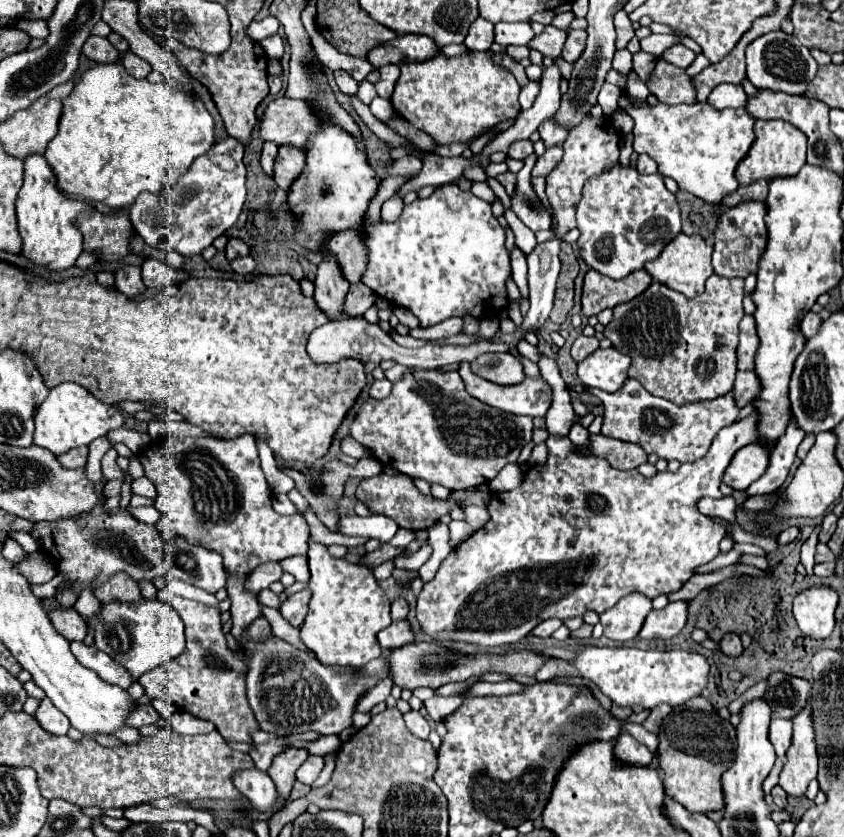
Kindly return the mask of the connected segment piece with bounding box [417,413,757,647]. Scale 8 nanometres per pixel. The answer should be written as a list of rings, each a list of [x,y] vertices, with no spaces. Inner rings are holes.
[[[751,413],[747,419],[739,421],[739,423],[733,423],[729,427],[723,427],[709,451],[705,457],[693,461],[693,463],[683,463],[679,467],[679,471],[671,473],[671,471],[663,471],[663,473],[657,473],[655,477],[643,477],[637,469],[631,469],[631,471],[621,471],[621,469],[615,469],[607,463],[607,459],[603,457],[597,457],[597,455],[583,455],[581,451],[577,451],[577,447],[567,439],[567,437],[561,437],[561,435],[549,435],[549,439],[545,441],[547,445],[547,451],[549,451],[549,457],[547,457],[547,463],[543,467],[529,467],[529,473],[527,473],[527,479],[521,487],[515,487],[511,491],[505,491],[505,493],[495,493],[491,495],[491,501],[487,505],[489,513],[491,513],[491,519],[489,523],[479,529],[477,533],[473,533],[465,543],[461,543],[459,547],[455,547],[447,559],[439,565],[439,571],[435,575],[433,581],[425,583],[423,589],[421,589],[421,595],[417,599],[417,619],[421,623],[421,629],[431,635],[433,639],[441,639],[441,641],[465,641],[465,643],[473,643],[473,645],[479,645],[479,647],[495,647],[495,645],[509,645],[509,643],[517,643],[521,641],[537,623],[549,619],[549,617],[557,617],[557,619],[567,619],[567,617],[575,617],[575,615],[583,615],[585,611],[593,609],[597,613],[603,613],[607,609],[611,609],[621,597],[629,595],[629,593],[641,593],[649,599],[655,599],[657,595],[661,593],[673,593],[673,591],[679,591],[689,579],[691,575],[695,575],[695,569],[699,565],[705,565],[709,563],[711,559],[715,559],[719,555],[719,543],[721,539],[725,537],[725,527],[705,515],[699,513],[697,509],[697,501],[705,495],[723,495],[719,491],[719,485],[721,485],[721,475],[725,473],[727,465],[731,463],[733,455],[753,443],[757,439],[757,413]]]

